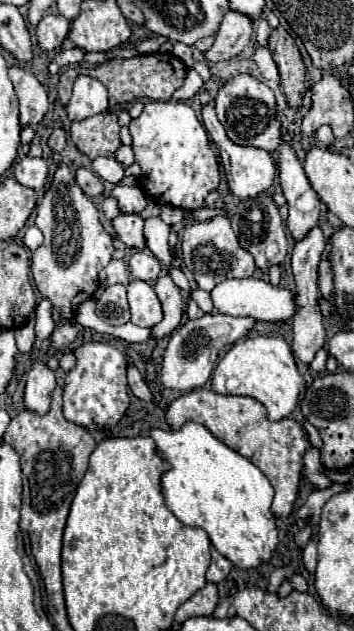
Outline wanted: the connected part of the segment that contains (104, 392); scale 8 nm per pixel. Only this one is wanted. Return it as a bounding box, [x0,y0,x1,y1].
[64,343,130,429]

